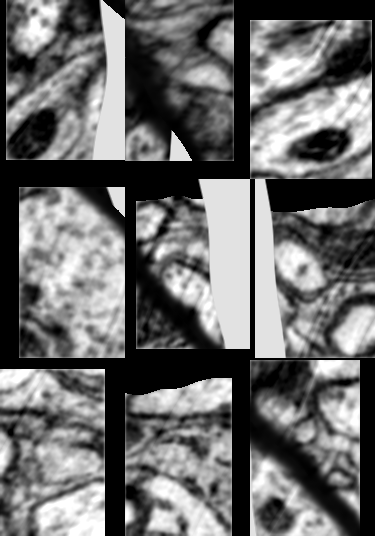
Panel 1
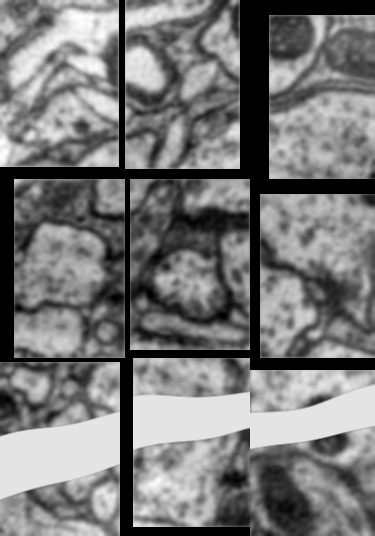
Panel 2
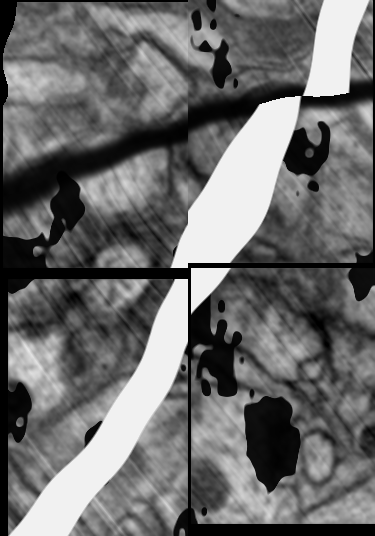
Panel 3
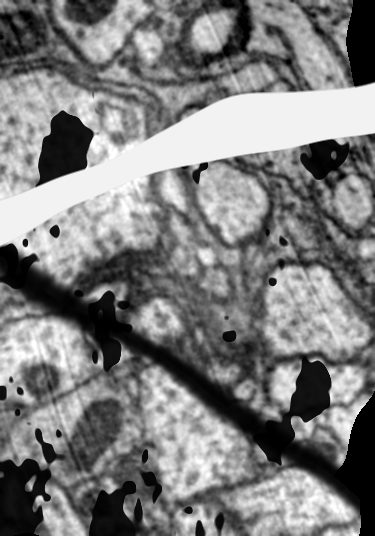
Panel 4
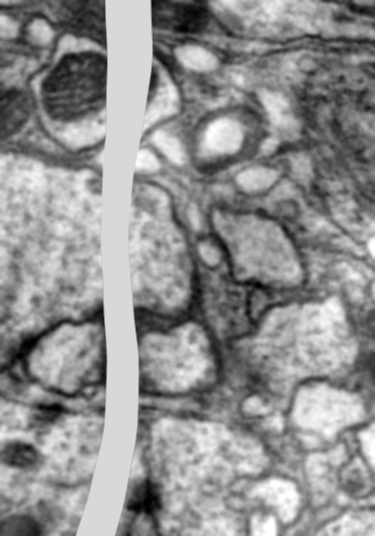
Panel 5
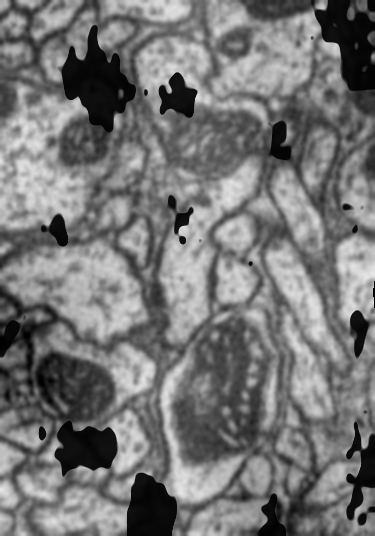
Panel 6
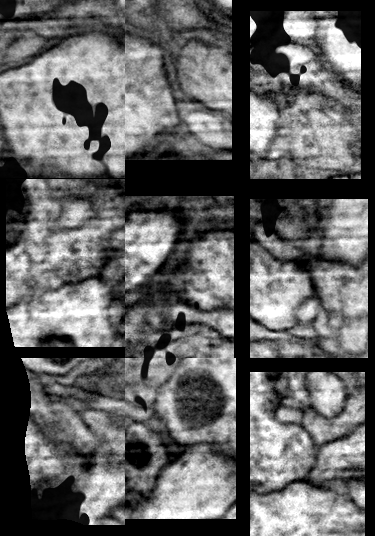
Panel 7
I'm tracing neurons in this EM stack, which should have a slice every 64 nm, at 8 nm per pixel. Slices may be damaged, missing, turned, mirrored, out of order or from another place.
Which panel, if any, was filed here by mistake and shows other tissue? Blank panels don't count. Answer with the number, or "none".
6

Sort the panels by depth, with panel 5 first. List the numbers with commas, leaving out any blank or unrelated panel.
5, 2, 4, 1, 3, 7

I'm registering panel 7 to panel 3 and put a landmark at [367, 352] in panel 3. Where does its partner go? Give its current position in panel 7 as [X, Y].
[353, 286]

